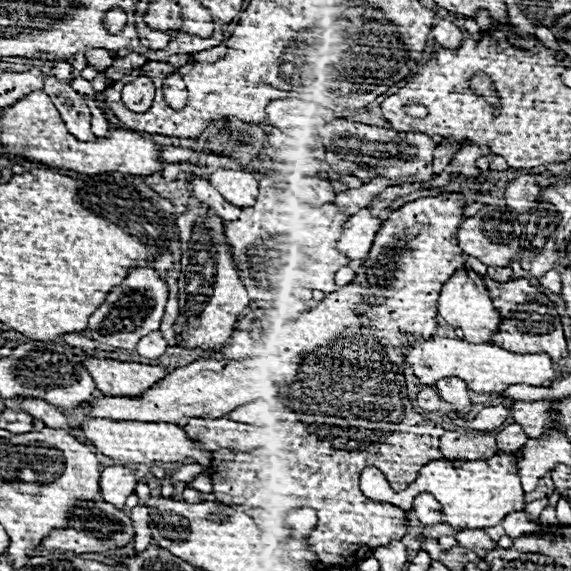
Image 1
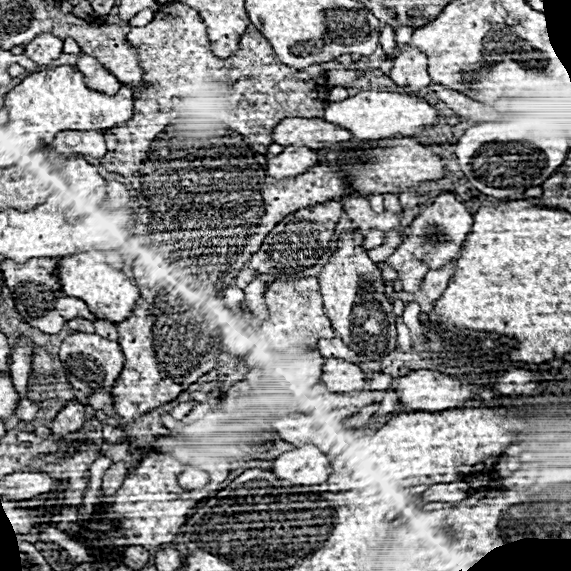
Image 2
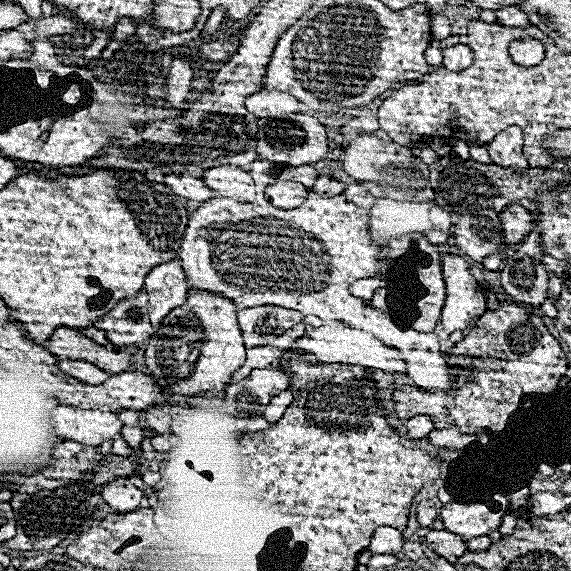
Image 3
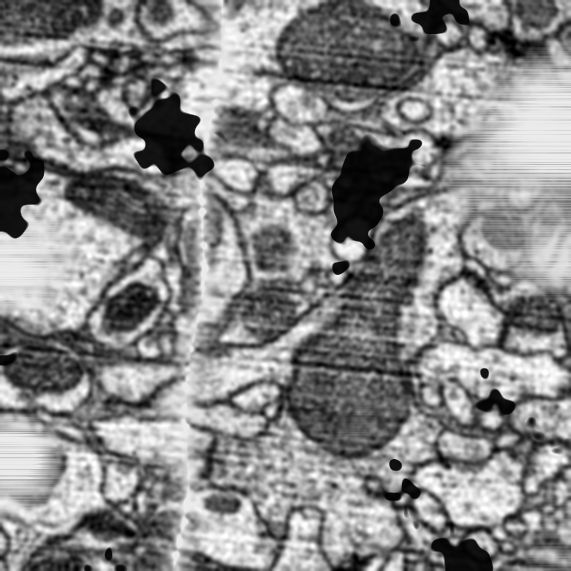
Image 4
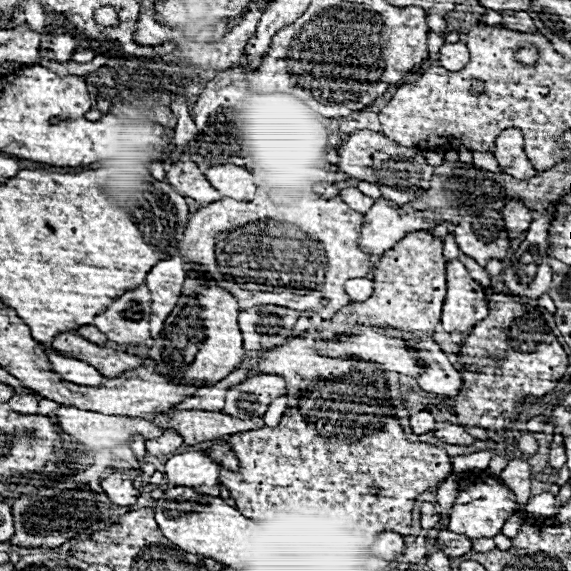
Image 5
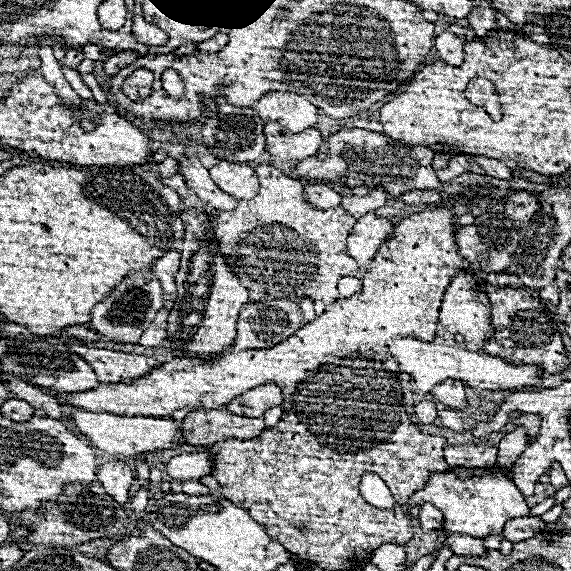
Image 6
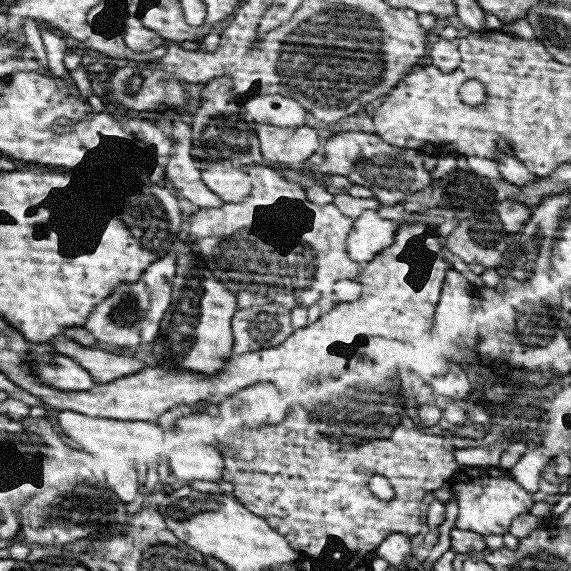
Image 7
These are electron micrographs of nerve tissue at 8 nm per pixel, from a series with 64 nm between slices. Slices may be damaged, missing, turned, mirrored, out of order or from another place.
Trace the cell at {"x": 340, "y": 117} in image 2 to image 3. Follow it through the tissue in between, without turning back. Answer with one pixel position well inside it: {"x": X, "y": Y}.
{"x": 88, "y": 428}

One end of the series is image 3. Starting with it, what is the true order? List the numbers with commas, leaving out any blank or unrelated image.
3, 5, 7, 6, 1, 4, 2

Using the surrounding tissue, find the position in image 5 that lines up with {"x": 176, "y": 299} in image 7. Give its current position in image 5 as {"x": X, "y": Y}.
{"x": 182, "y": 297}

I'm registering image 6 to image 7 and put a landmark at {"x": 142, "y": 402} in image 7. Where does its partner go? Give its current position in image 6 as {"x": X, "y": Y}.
{"x": 148, "y": 399}

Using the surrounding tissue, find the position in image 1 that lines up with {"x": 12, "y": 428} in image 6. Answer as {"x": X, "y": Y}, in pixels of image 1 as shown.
{"x": 12, "y": 436}

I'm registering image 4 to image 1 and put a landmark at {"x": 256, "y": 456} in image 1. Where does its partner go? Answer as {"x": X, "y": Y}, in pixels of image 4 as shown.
{"x": 253, "y": 442}

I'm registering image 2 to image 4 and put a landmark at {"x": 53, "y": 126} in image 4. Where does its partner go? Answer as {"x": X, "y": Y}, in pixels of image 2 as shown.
{"x": 534, "y": 407}

